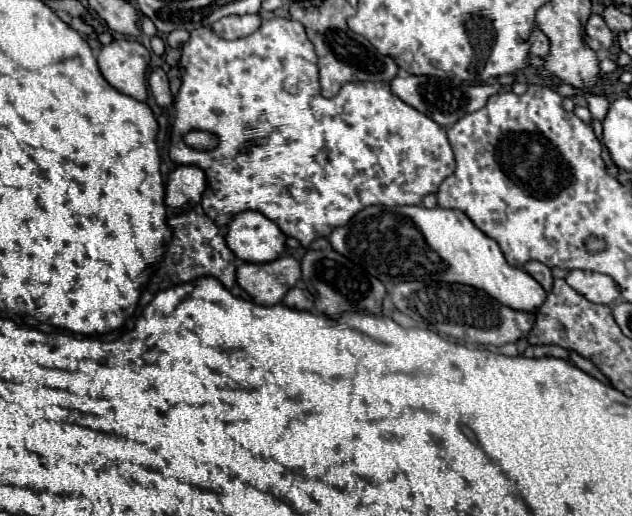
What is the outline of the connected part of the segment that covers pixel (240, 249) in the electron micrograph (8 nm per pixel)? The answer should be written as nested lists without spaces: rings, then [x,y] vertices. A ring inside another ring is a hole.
[[[260,212],[238,214],[228,226],[226,242],[236,258],[252,264],[266,264],[286,252],[286,236]]]

